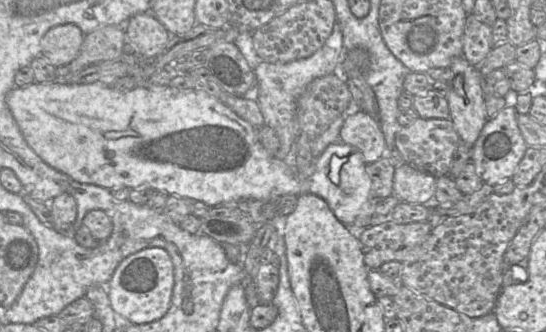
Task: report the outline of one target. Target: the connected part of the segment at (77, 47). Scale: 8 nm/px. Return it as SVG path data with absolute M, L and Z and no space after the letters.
M74 24L57 25L41 39L41 54L54 67L71 63L80 53L84 33Z

